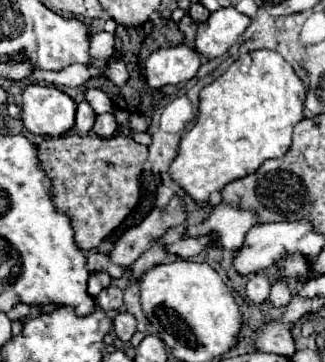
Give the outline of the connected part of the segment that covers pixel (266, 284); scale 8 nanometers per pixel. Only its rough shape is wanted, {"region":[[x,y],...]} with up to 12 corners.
{"region":[[260,271],[248,275],[246,295],[252,303],[264,303],[270,279]]}

